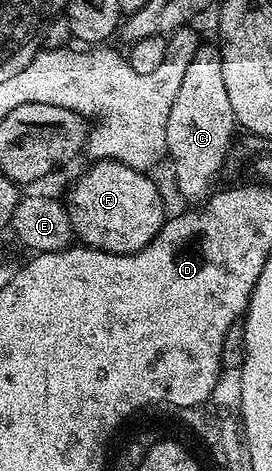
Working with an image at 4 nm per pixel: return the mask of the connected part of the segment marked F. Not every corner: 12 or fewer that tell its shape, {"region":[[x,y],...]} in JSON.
{"region":[[97,161],[65,198],[88,249],[136,253],[163,226],[144,170]]}

